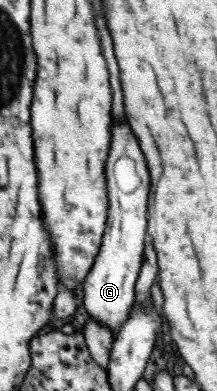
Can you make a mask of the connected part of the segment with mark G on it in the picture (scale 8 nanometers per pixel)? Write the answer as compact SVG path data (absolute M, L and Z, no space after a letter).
M112 118L110 125L110 148L104 163L104 174L107 183L106 196L108 199L106 222L97 255L94 257L91 269L82 283L82 305L86 310L83 316L91 317L91 319L98 321L101 325L107 326L107 329L110 329L112 336L114 336L123 321L126 320L130 307L134 304L134 283L140 270L143 242L144 237L147 235L146 210L150 184L144 155L141 153L139 144L125 120L115 121Z

